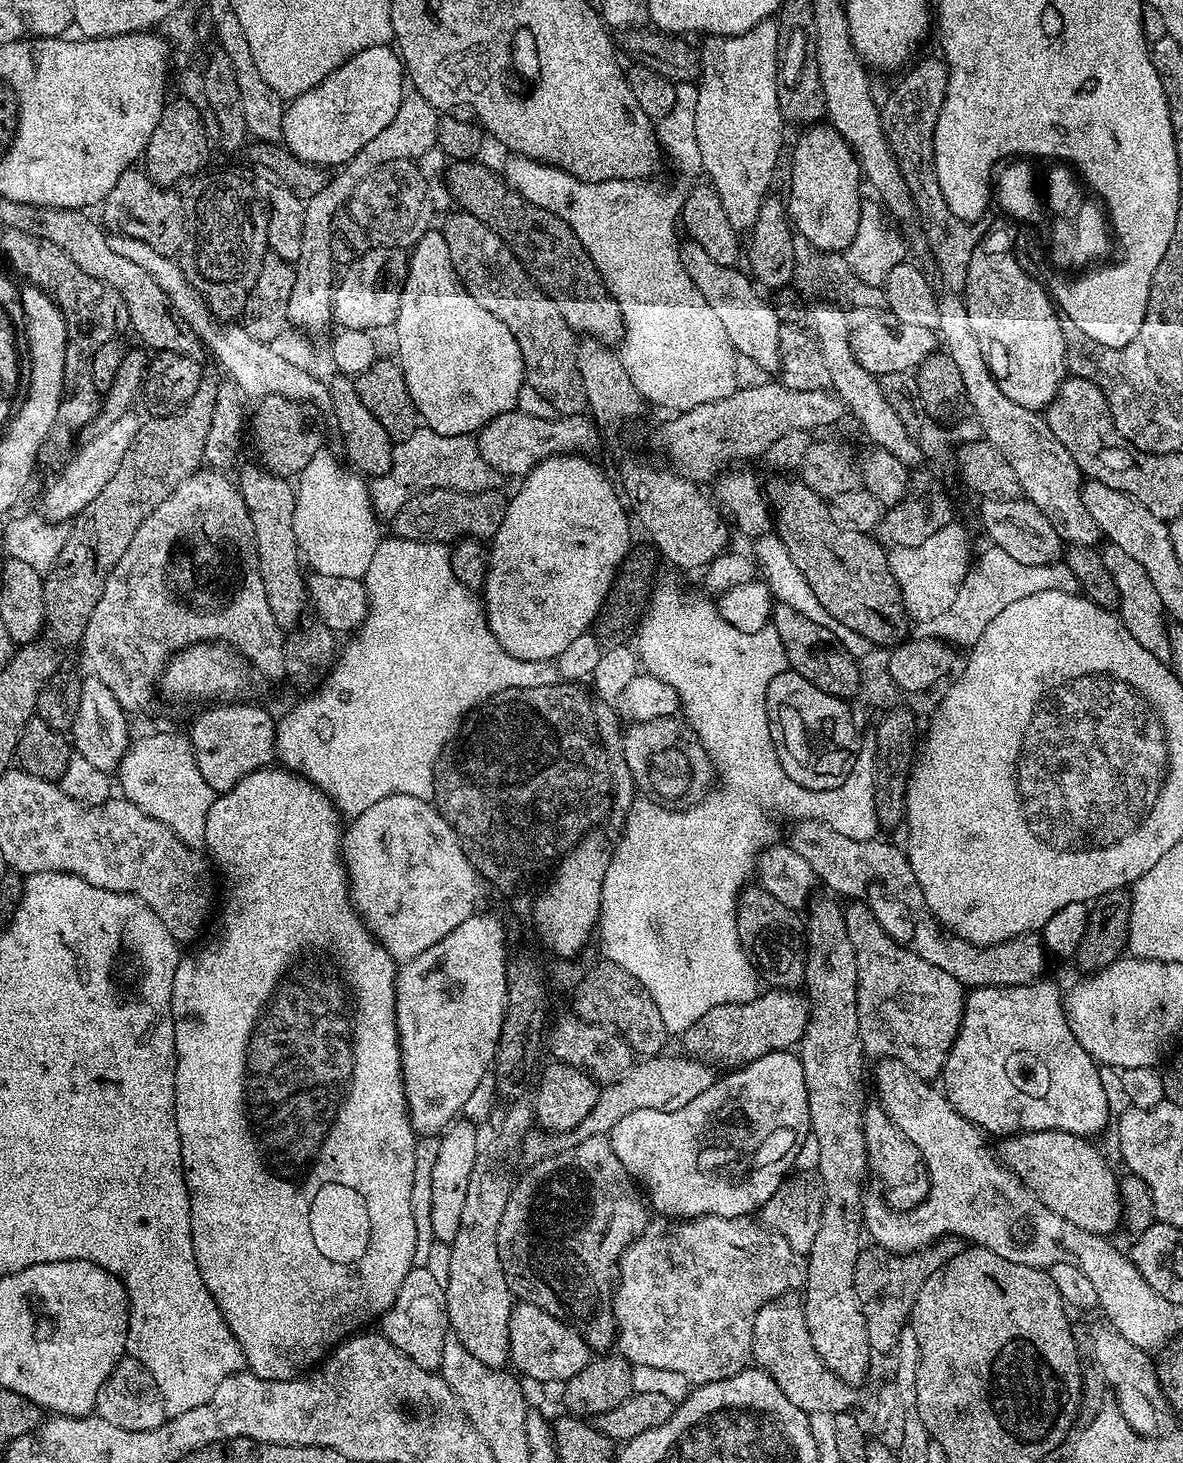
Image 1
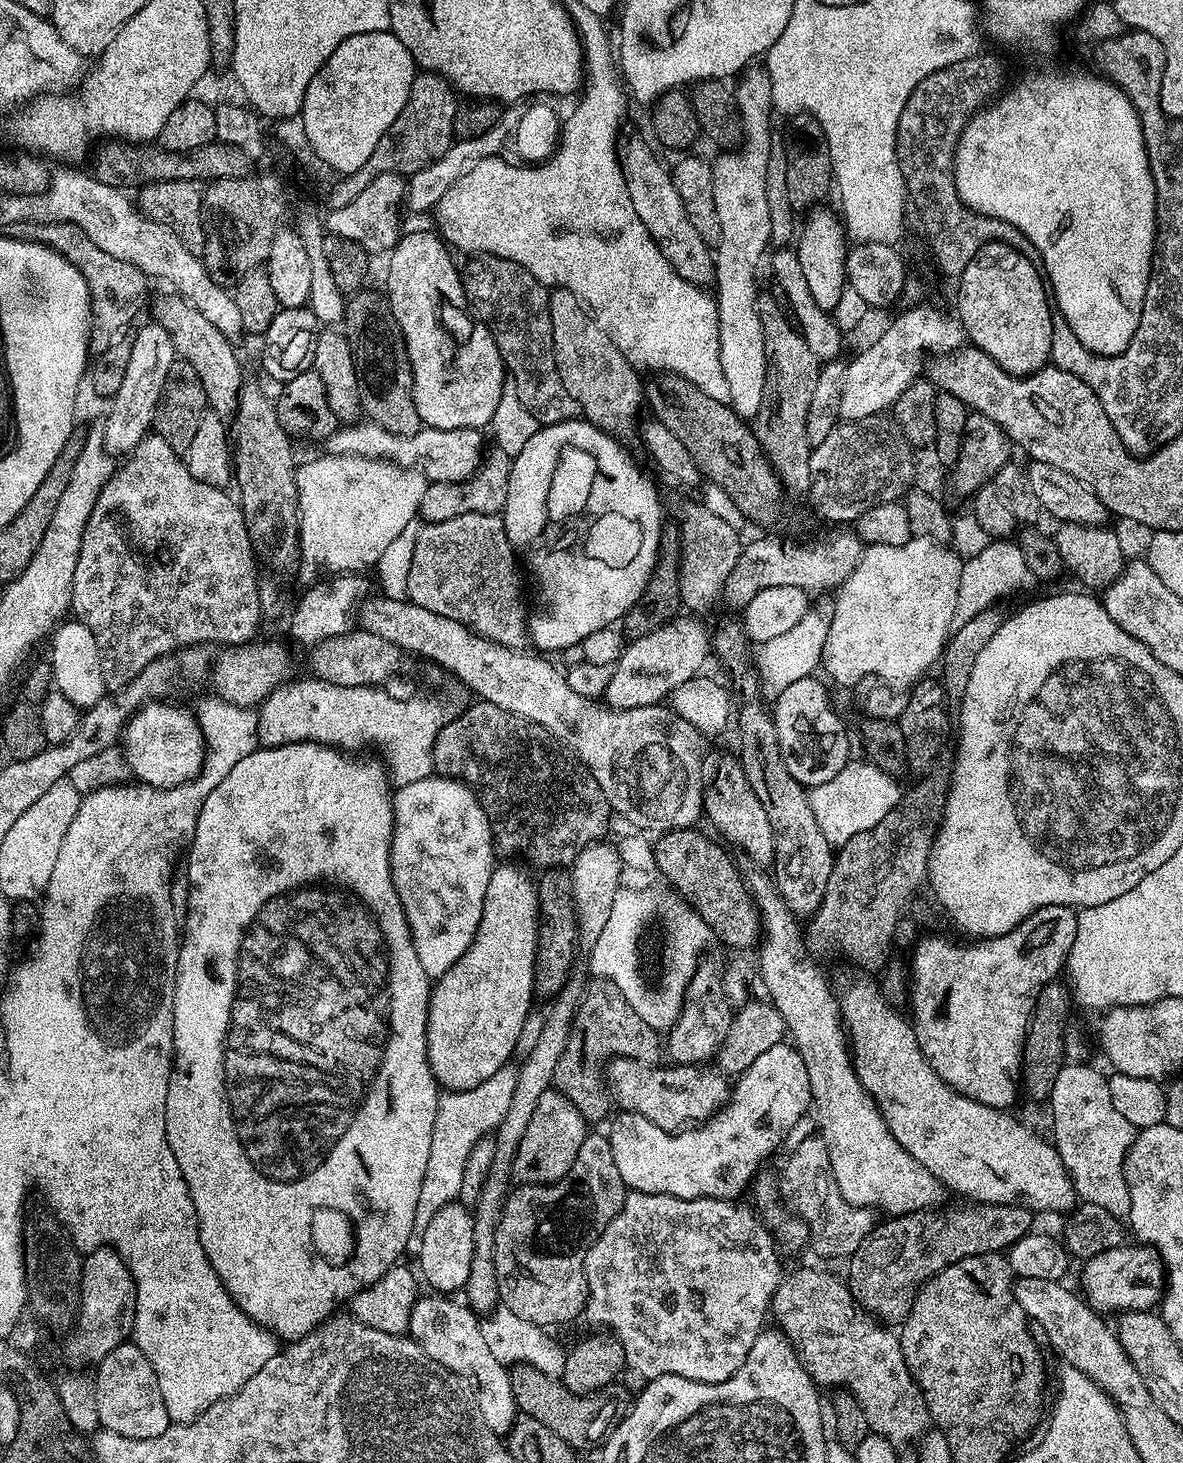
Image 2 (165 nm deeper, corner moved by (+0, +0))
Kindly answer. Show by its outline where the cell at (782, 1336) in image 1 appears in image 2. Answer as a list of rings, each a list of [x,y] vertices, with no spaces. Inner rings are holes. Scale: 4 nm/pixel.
[[[800,1268],[788,1277],[781,1279],[772,1294],[770,1316],[775,1327],[783,1332],[785,1339],[792,1345],[797,1359],[804,1365],[808,1377],[821,1389],[847,1390],[861,1401],[864,1417],[869,1429],[875,1435],[888,1440],[893,1446],[919,1441],[930,1424],[928,1407],[920,1387],[912,1388],[909,1381],[911,1372],[904,1372],[906,1365],[902,1356],[899,1335],[889,1330],[875,1317],[868,1315],[852,1296],[847,1283],[828,1272],[819,1272],[816,1268]]]

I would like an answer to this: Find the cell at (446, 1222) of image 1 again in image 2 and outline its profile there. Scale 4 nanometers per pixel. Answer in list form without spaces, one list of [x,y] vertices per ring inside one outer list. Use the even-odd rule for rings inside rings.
[[[453,1202],[442,1206],[430,1226],[422,1234],[422,1250],[418,1257],[419,1275],[436,1294],[456,1294],[470,1278],[470,1262],[474,1262],[474,1216],[464,1202]]]

